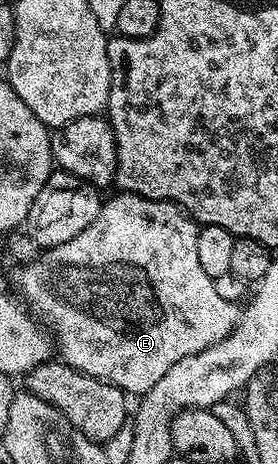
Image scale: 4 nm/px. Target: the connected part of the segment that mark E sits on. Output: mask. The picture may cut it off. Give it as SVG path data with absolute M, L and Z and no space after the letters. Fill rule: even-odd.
M120 191L115 195L117 197L112 197L109 201L107 198L101 204L94 223L90 223L90 227L86 227L86 231L74 235L74 239L70 239L66 243L58 243L45 248L32 262L26 262L19 266L20 289L18 288L18 293L36 320L54 334L54 349L59 360L64 361L72 369L82 371L94 379L105 381L124 390L125 394L133 395L132 393L134 393L133 396L138 397L158 383L158 380L162 379L162 376L166 375L166 371L178 363L179 359L197 354L198 351L206 350L214 343L224 339L237 325L242 309L238 303L222 299L217 294L214 278L206 275L206 271L200 266L197 237L200 227L180 206L172 201L146 199L136 193Z

